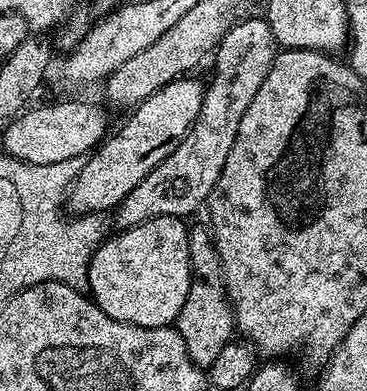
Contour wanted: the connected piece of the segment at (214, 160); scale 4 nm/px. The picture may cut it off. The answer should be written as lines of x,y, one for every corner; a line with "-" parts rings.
246,18
236,22
215,47
215,71
211,74
211,83
206,83
201,112
181,144
177,144
177,148
173,148
173,152
169,152
169,156
165,156
165,160
161,160
141,184
137,184
137,188
133,188
114,211
119,230
161,216
186,219
187,214
210,199
221,176
221,168
225,168
229,148
233,148
233,140
237,140
241,116
245,116
245,108
249,108
253,96
257,96
257,88
261,88
261,80
265,80
277,53
277,43
266,20

